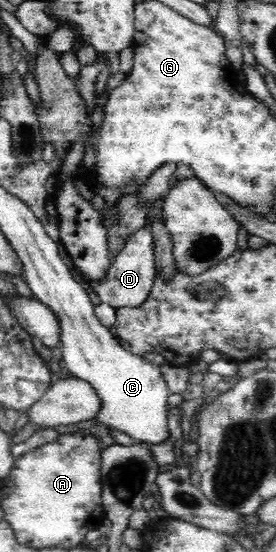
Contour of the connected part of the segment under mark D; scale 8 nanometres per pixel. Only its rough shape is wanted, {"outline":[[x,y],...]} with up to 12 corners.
{"outline":[[149,228],[127,240],[100,281],[116,310],[147,300],[157,274]]}

